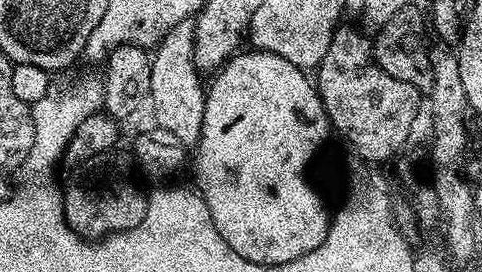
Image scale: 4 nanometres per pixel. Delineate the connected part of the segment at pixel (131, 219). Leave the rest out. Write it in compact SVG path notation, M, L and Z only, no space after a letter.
M107 153L92 157L87 163L77 168L78 175L70 179L70 184L62 191L62 208L66 214L66 223L87 241L97 241L107 235L121 231L131 231L144 221L147 192L138 188L134 180L136 167L131 156Z

